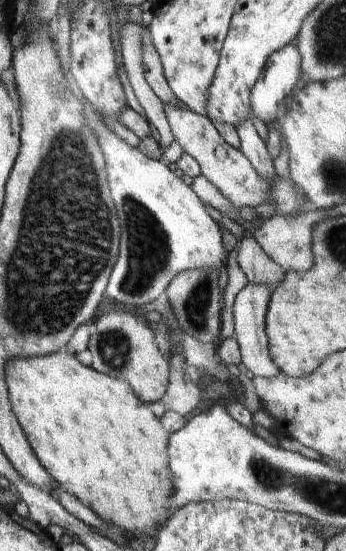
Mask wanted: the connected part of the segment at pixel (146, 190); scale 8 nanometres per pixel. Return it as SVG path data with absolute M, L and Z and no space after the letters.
M91 113L83 114L85 126L97 137L99 150L106 160L107 182L121 227L119 254L114 264L105 298L138 309L151 306L170 285L175 275L186 270L208 268L218 270L227 265L228 252L222 244L222 234L217 222L206 212L202 200L184 183L180 173L164 161L153 160L138 148L122 141L102 120Z

